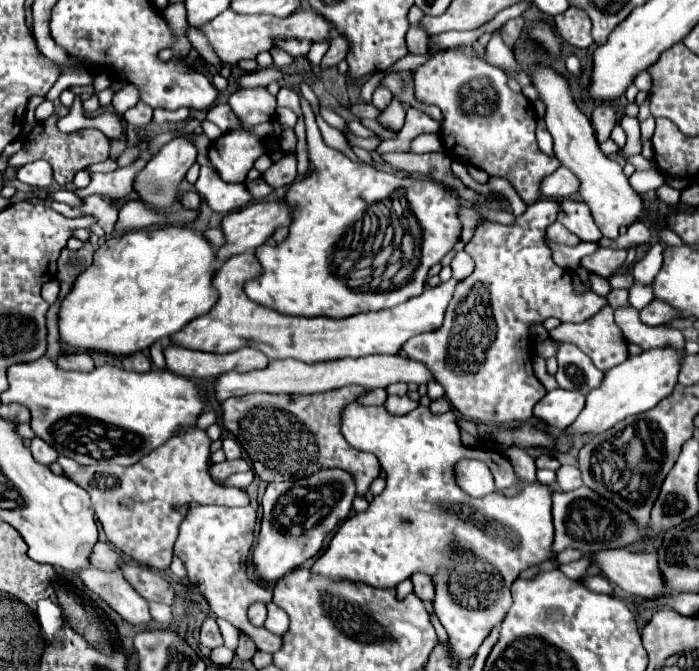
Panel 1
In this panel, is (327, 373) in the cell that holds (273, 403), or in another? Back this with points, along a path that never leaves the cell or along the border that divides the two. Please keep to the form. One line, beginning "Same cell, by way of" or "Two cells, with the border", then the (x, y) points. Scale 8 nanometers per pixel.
Two cells, with the border (222, 403), (229, 398), (241, 397), (252, 393), (309, 395), (325, 393), (350, 385), (363, 387), (367, 390)

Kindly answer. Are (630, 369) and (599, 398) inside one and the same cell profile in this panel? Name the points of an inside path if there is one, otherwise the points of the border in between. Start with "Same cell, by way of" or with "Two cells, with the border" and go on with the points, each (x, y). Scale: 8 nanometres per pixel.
Same cell, by way of (614, 386)

